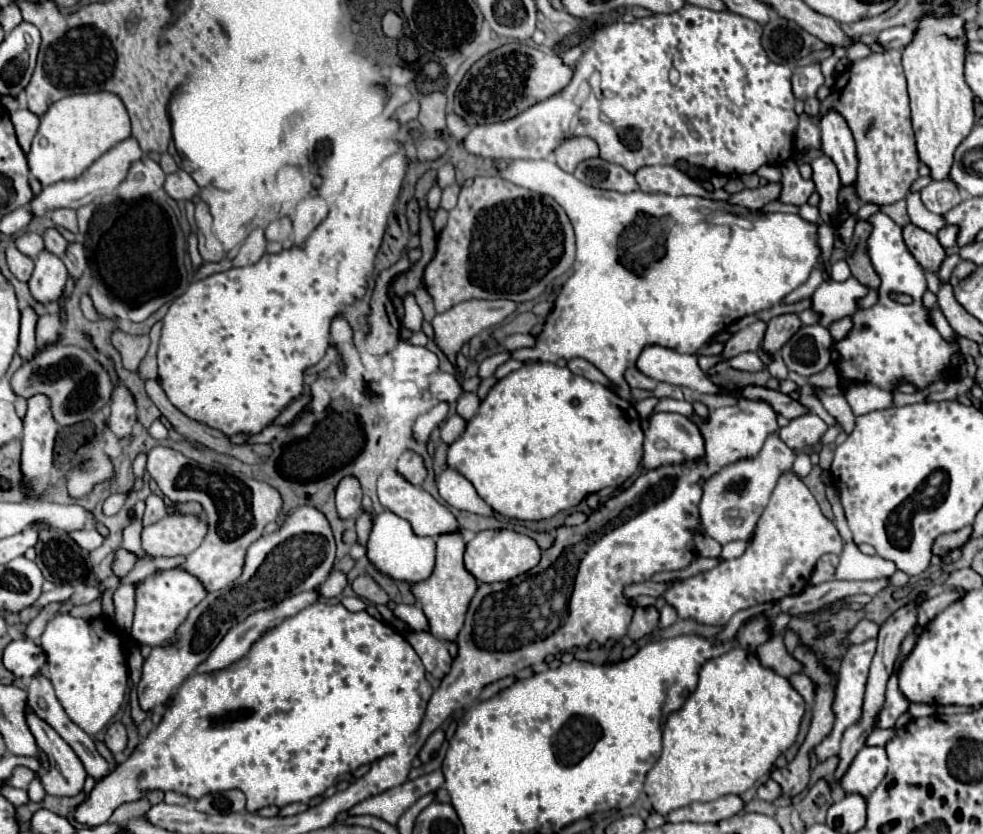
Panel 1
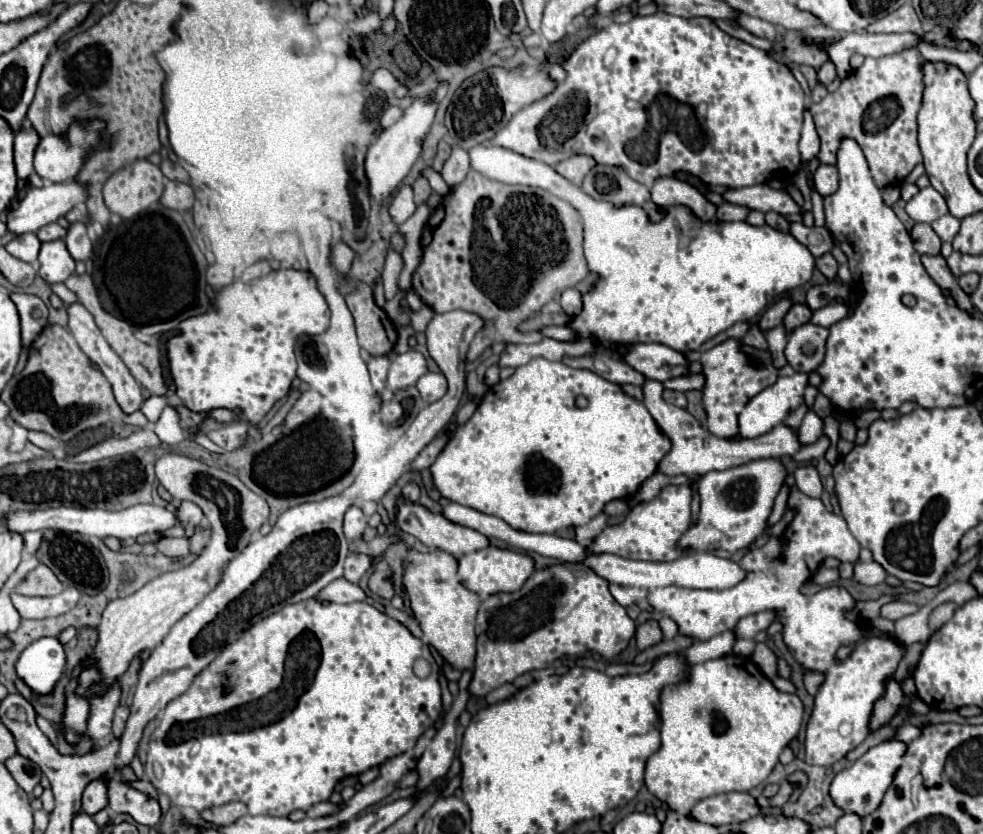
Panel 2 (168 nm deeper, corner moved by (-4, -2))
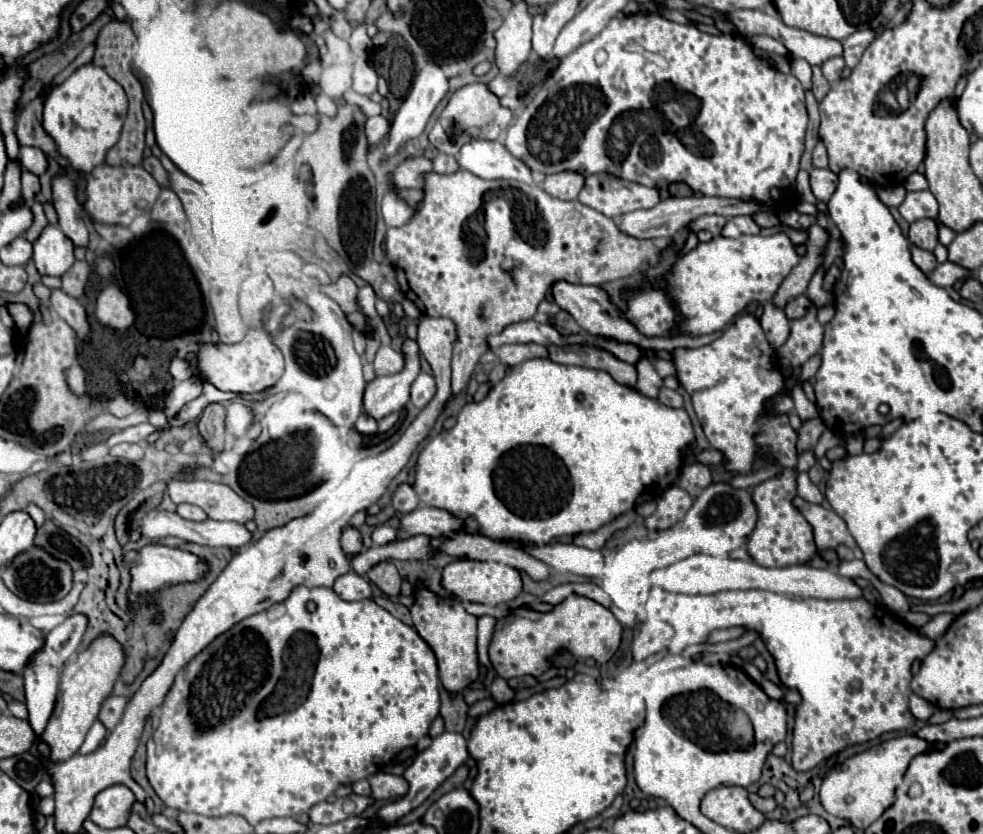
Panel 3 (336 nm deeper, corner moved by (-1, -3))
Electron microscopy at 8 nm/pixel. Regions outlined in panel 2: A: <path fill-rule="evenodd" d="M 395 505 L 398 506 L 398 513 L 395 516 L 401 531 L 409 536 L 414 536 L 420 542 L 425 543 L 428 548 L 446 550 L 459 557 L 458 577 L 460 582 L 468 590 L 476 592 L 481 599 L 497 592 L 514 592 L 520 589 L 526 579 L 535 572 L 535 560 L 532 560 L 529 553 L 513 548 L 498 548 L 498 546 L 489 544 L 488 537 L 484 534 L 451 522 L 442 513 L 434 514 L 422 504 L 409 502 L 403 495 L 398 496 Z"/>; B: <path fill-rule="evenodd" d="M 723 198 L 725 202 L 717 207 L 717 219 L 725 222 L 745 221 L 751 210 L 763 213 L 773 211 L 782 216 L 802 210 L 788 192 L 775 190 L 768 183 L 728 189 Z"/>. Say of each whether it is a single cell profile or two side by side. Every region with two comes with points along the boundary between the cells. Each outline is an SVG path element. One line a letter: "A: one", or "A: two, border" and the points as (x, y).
A: two, border (489, 544), (481, 549), (461, 553), (458, 556)
B: two, border (725, 201), (745, 205), (751, 209)

